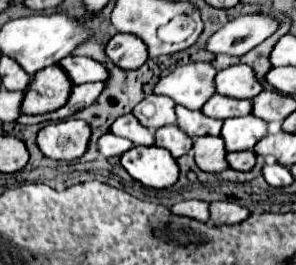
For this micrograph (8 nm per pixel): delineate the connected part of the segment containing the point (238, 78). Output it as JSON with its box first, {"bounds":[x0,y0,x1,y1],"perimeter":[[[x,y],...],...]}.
{"bounds":[215,64,263,100],"perimeter":[[[245,64],[229,66],[217,72],[215,88],[217,94],[237,98],[237,100],[251,100],[263,90],[263,86],[255,78],[255,72]]]}

